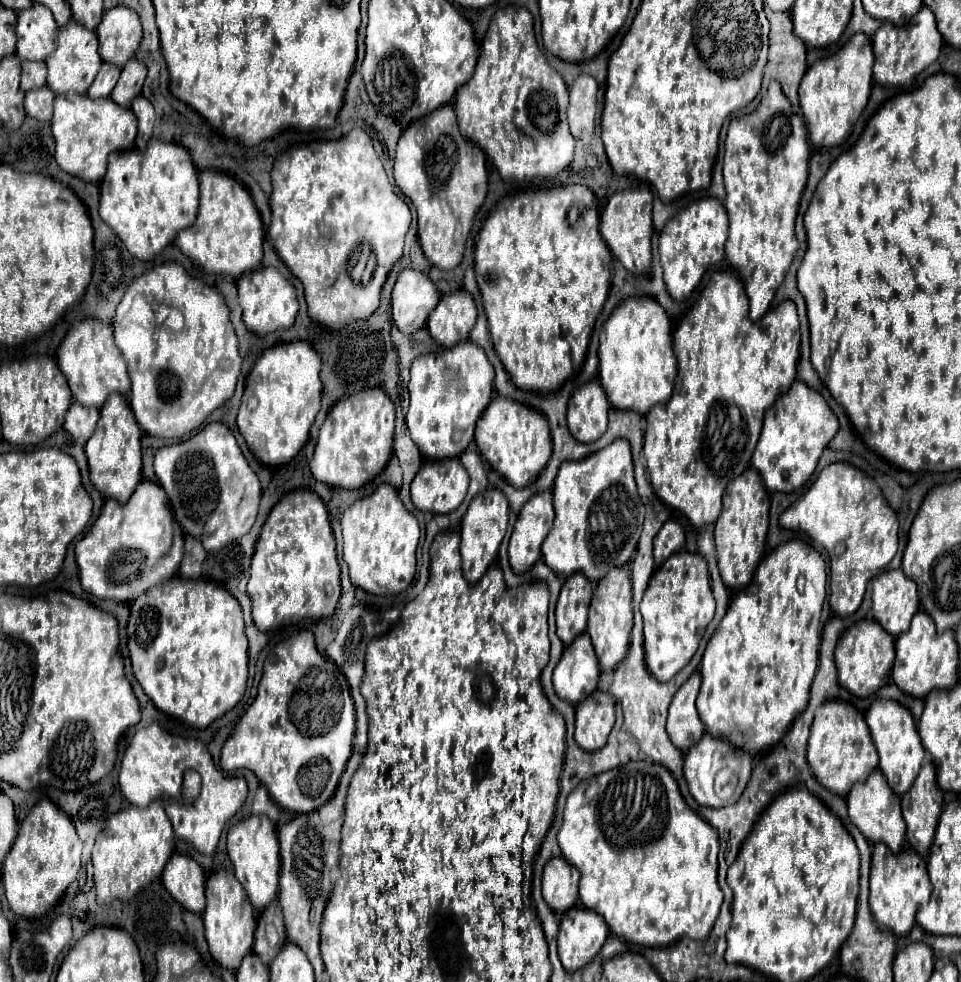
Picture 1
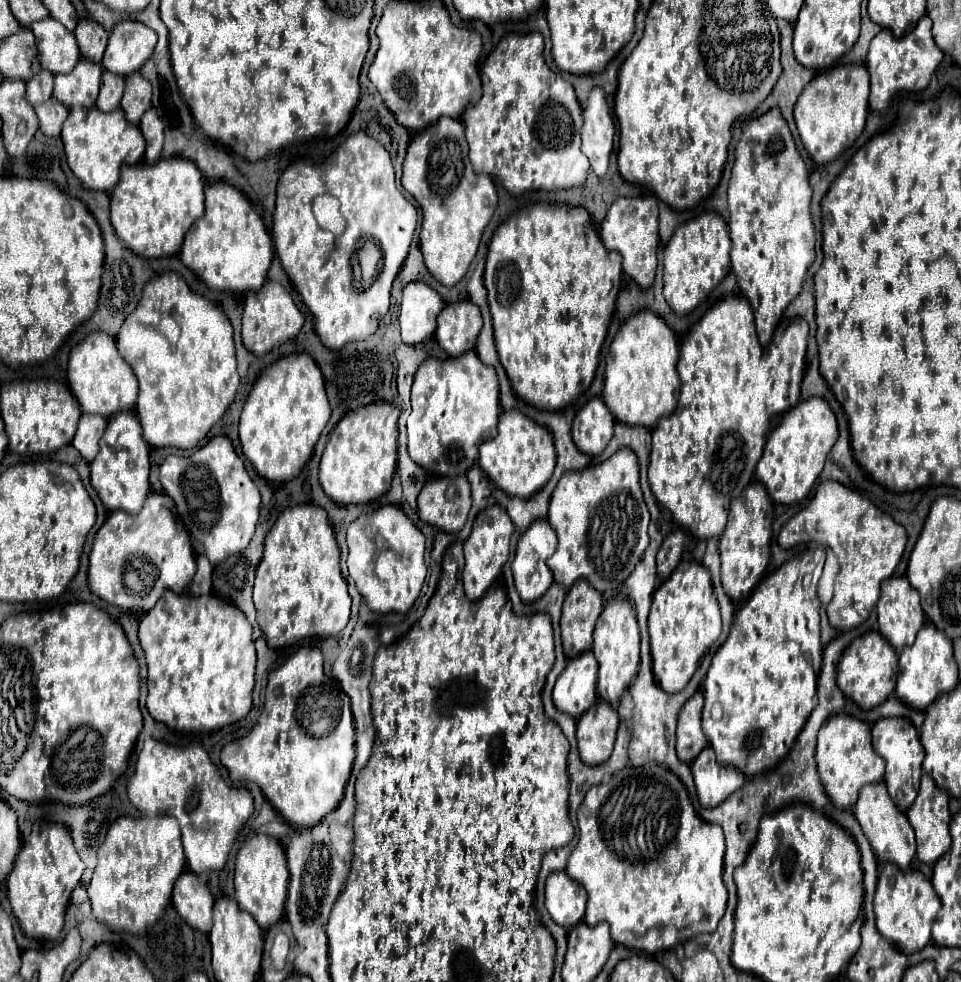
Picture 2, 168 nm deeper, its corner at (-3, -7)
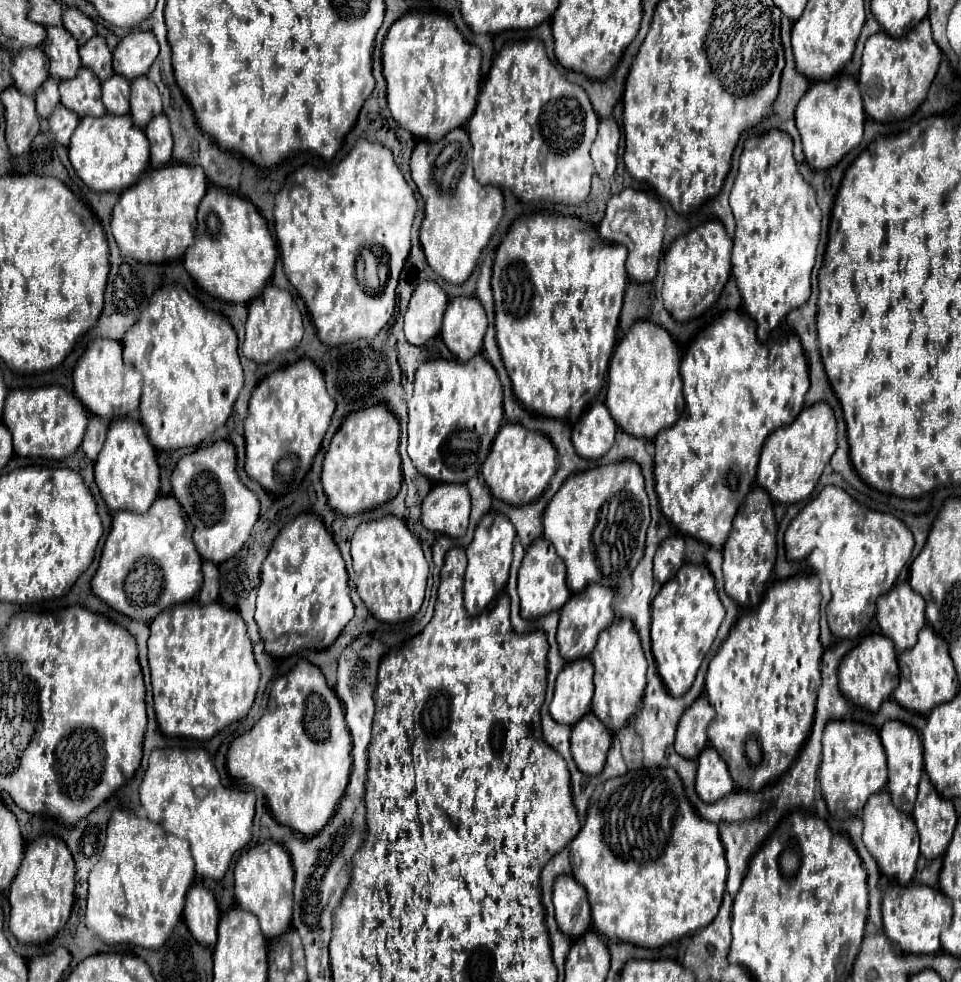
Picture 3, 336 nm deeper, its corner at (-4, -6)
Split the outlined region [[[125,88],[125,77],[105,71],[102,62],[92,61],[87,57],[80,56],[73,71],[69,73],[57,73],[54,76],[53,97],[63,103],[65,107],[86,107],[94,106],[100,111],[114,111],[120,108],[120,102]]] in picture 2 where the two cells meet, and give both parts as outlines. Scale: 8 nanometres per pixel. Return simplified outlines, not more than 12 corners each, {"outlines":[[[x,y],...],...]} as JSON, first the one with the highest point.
{"outlines":[[[80,56],[73,71],[55,74],[54,99],[93,108],[102,62]],[[103,71],[95,107],[119,109],[125,77]]]}

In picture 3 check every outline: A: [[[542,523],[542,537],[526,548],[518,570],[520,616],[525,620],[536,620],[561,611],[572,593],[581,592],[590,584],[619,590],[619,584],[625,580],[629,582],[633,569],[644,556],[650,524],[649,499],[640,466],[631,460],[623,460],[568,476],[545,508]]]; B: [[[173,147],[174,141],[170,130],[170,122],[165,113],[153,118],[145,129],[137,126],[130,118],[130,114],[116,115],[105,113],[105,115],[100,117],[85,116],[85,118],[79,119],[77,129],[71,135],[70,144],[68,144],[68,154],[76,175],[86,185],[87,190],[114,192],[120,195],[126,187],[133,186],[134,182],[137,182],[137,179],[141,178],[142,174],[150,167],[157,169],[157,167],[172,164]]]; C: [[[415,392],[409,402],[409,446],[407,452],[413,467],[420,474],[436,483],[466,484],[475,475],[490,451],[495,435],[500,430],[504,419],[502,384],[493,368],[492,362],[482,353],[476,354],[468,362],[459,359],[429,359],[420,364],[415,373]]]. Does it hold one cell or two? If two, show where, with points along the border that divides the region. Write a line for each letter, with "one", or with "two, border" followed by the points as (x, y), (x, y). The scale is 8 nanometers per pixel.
A: two, border (541, 537), (547, 539), (552, 544), (563, 562), (565, 582), (571, 593)
B: two, border (144, 129), (143, 131), (149, 143), (150, 166)
C: one

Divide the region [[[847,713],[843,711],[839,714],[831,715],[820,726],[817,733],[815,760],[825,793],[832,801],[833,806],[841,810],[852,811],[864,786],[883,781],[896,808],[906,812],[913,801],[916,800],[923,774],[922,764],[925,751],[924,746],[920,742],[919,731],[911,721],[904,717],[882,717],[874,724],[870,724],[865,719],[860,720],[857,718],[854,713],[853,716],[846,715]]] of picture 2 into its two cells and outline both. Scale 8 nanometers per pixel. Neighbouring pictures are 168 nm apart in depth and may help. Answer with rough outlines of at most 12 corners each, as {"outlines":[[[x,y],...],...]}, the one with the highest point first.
{"outlines":[[[831,715],[815,760],[833,806],[852,811],[883,781],[871,724]],[[904,717],[871,724],[883,783],[897,809],[916,800],[919,731]]]}

